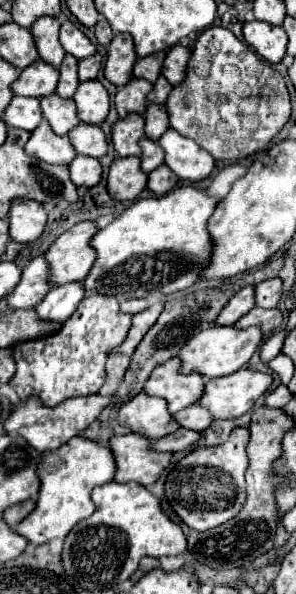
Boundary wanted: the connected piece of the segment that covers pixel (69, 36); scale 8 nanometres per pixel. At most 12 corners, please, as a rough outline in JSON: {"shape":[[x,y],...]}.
{"shape":[[63,22],[61,44],[77,60],[95,54],[91,40],[73,24]]}

